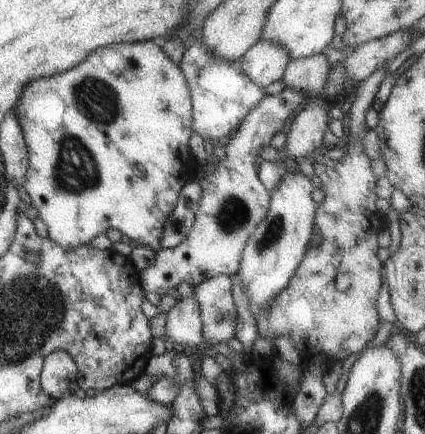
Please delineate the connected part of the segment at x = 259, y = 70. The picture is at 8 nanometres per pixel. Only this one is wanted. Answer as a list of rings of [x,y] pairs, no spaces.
[[[263,39],[257,41],[240,58],[242,69],[247,76],[262,87],[275,80],[281,80],[290,61],[289,51],[276,42]]]

